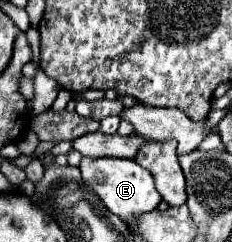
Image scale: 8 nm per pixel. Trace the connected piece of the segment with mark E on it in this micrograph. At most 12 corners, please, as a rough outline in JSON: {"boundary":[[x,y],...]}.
{"boundary":[[136,160],[80,164],[84,182],[124,222],[162,202]]}

